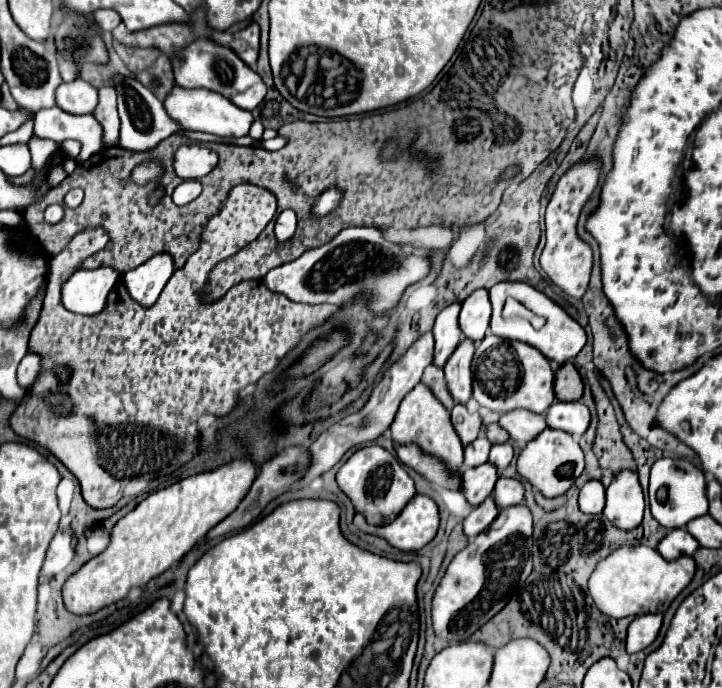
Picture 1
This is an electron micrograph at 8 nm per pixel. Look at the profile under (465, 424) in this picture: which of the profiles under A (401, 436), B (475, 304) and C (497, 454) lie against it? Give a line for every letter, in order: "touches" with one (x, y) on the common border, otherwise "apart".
A: touches (455, 429)
B: apart
C: apart

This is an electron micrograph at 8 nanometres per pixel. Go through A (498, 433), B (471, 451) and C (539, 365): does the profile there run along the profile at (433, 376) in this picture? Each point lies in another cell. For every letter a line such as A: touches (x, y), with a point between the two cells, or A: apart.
A: apart
B: apart
C: apart

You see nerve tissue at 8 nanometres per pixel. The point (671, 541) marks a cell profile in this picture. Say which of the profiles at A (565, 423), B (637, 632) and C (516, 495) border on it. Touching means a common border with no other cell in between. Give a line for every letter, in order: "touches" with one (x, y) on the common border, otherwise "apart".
A: apart
B: apart
C: apart

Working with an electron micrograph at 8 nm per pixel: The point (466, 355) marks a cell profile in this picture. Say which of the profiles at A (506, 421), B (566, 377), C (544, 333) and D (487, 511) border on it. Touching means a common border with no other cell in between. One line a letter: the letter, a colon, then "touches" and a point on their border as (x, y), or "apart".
A: apart
B: apart
C: apart
D: apart

